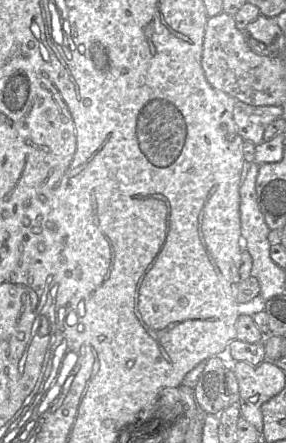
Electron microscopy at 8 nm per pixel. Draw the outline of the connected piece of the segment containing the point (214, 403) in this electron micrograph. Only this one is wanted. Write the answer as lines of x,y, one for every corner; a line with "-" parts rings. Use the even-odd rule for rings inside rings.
226,351
206,361
205,368
194,388
196,402
206,414
220,414
227,406
225,374
234,363

